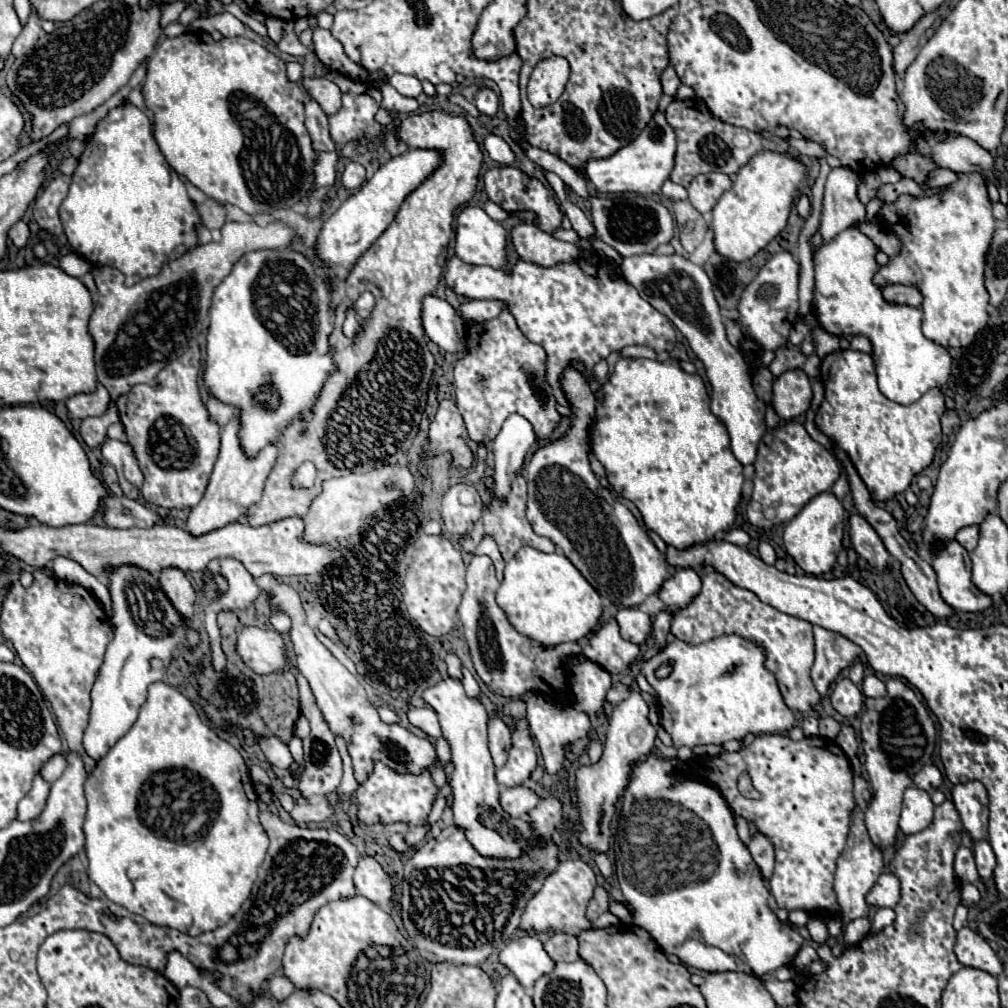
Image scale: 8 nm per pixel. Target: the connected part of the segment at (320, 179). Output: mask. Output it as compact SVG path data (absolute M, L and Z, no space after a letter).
M337 151L321 153L321 155L319 155L319 163L315 165L315 187L333 185L333 181L335 181L335 165L337 165L337 161L339 161Z

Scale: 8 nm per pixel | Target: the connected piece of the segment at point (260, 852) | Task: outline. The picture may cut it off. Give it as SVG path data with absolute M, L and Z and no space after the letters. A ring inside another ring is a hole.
M157 681L149 687L149 697L147 697L147 703L139 711L139 719L129 729L129 733L123 735L109 749L109 753L97 763L93 773L87 777L84 789L87 813L83 829L85 829L85 839L87 839L85 853L87 853L87 859L89 859L89 877L107 895L109 901L125 907L129 913L145 917L153 925L171 927L171 929L187 933L191 937L197 937L197 935L207 933L207 931L215 931L215 929L223 927L225 923L229 923L237 915L243 901L251 895L251 887L257 879L257 869L263 863L267 847L269 847L267 833L263 831L263 825L259 823L259 805L257 805L259 797L255 793L249 769L247 769L243 757L239 755L239 751L235 747L231 747L227 741L223 741L211 727L207 727L199 719L197 709L193 707L193 703L177 687L173 687L165 681ZM195 813L203 813L203 815L207 815L207 819L197 831L189 829L189 833L187 833L183 817L187 815L187 821L189 821L189 817L195 815Z

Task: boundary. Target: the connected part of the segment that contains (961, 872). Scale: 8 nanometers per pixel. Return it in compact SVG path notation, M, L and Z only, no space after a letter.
M959 847L955 853L955 875L961 883L975 883L979 879L975 857L969 847Z

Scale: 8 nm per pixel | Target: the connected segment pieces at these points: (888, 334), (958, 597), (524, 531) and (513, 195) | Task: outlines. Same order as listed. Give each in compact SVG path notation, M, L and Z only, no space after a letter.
M849 227L833 237L833 241L825 241L821 233L817 231L811 237L811 251L813 251L813 263L815 263L815 313L819 325L838 336L867 335L873 343L873 359L877 365L877 377L879 377L879 389L885 397L889 397L895 403L909 405L915 403L923 393L927 393L931 387L943 387L949 379L951 371L951 355L945 347L937 345L935 341L927 339L921 331L923 321L923 309L921 307L909 307L909 305L897 305L889 303L883 297L883 287L879 287L873 277L881 269L881 265L875 261L875 255L879 247L857 227Z
M951 541L931 557L931 565L937 573L939 591L945 603L957 611L985 611L993 599L981 593L971 581L971 559L969 553Z
M517 475L515 483L513 483L513 487L511 487L509 499L503 501L503 503L499 503L499 501L491 503L491 507L487 507L487 509L483 511L483 517L475 523L475 529L473 529L469 535L465 535L459 543L463 545L465 551L473 553L475 547L477 547L477 543L483 539L483 533L485 533L485 535L491 535L491 537L497 541L499 551L501 551L501 555L503 555L505 561L513 559L513 555L515 555L523 545L531 545L531 547L535 547L535 549L539 549L539 551L553 553L553 551L557 549L555 543L553 543L551 539L541 537L541 535L537 535L537 533L533 531L533 527L531 527L529 521L525 519L525 507L527 507L527 483L525 483L523 475Z
M497 167L497 169L489 169L485 173L485 191L489 195L489 199L493 203L497 203L499 207L503 207L507 213L515 213L515 211L533 211L539 217L539 229L545 233L553 233L555 229L561 227L563 215L559 205L555 203L555 199L551 197L551 193L543 187L541 181L527 177L523 171L515 169L515 167Z

